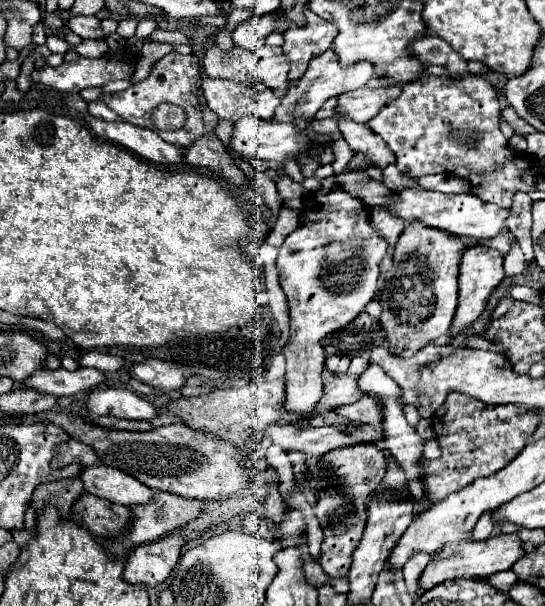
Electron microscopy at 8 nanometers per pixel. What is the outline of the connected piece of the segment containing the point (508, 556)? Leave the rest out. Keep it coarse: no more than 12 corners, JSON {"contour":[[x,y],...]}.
{"contour":[[518,534],[446,544],[420,590],[454,578],[488,578],[524,556]]}

